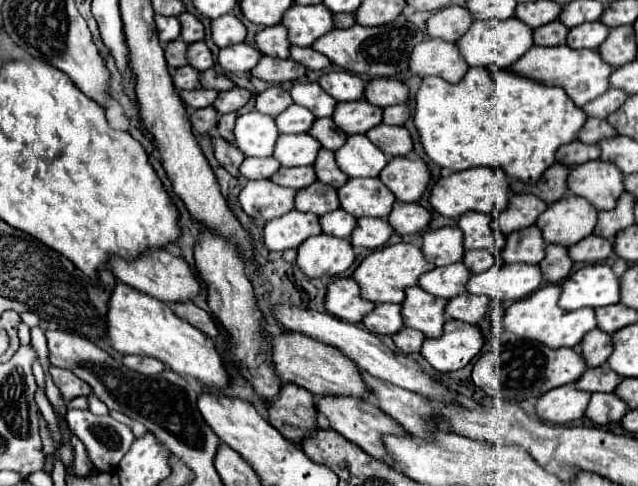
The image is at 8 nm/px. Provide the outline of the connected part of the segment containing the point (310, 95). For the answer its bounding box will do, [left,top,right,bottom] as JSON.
[290,82,336,118]

